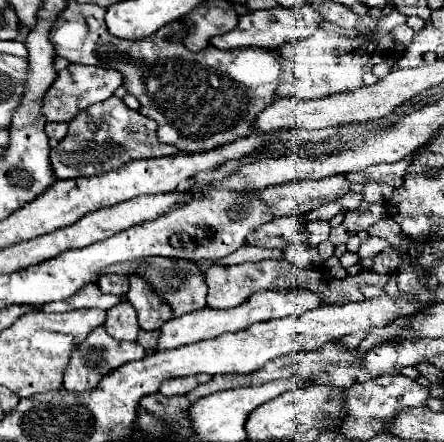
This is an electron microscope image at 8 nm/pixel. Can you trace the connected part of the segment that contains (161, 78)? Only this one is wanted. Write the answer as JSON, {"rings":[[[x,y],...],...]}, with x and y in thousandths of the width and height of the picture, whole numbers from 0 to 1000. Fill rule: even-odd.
{"rings":[[[390,50],[390,54],[367,59],[363,68],[354,68],[354,77],[345,77],[345,81],[336,81],[336,86],[322,86],[318,95],[282,95],[282,90],[273,90],[273,86],[255,86],[255,81],[241,72],[241,63],[227,54],[227,59],[205,77],[205,81],[209,81],[205,104],[178,109],[178,113],[173,113],[173,136],[160,136],[160,140],[173,140],[173,145],[214,145],[214,149],[236,149],[236,154],[259,154],[259,158],[268,158],[268,163],[277,167],[277,176],[282,176],[282,190],[277,190],[277,195],[291,204],[291,213],[300,213],[300,217],[318,231],[313,258],[322,258],[322,262],[349,271],[349,276],[358,281],[354,294],[354,310],[358,317],[363,317],[367,326],[390,326],[390,330],[399,330],[408,344],[457,344],[457,339],[480,339],[480,335],[502,330],[502,326],[511,326],[511,321],[525,321],[525,317],[534,317],[534,312],[561,308],[561,303],[570,299],[565,276],[570,276],[574,258],[579,258],[583,249],[592,249],[606,231],[615,231],[615,222],[619,222],[619,199],[624,199],[628,172],[633,172],[633,140],[615,127],[615,118],[588,109],[507,113],[507,118],[502,118],[502,113],[489,113],[484,104],[466,104],[466,109],[453,113],[453,118],[430,118],[430,113],[421,113],[408,95],[381,90],[385,81],[403,81],[403,72],[408,72],[408,63],[412,63],[408,50]]]}

